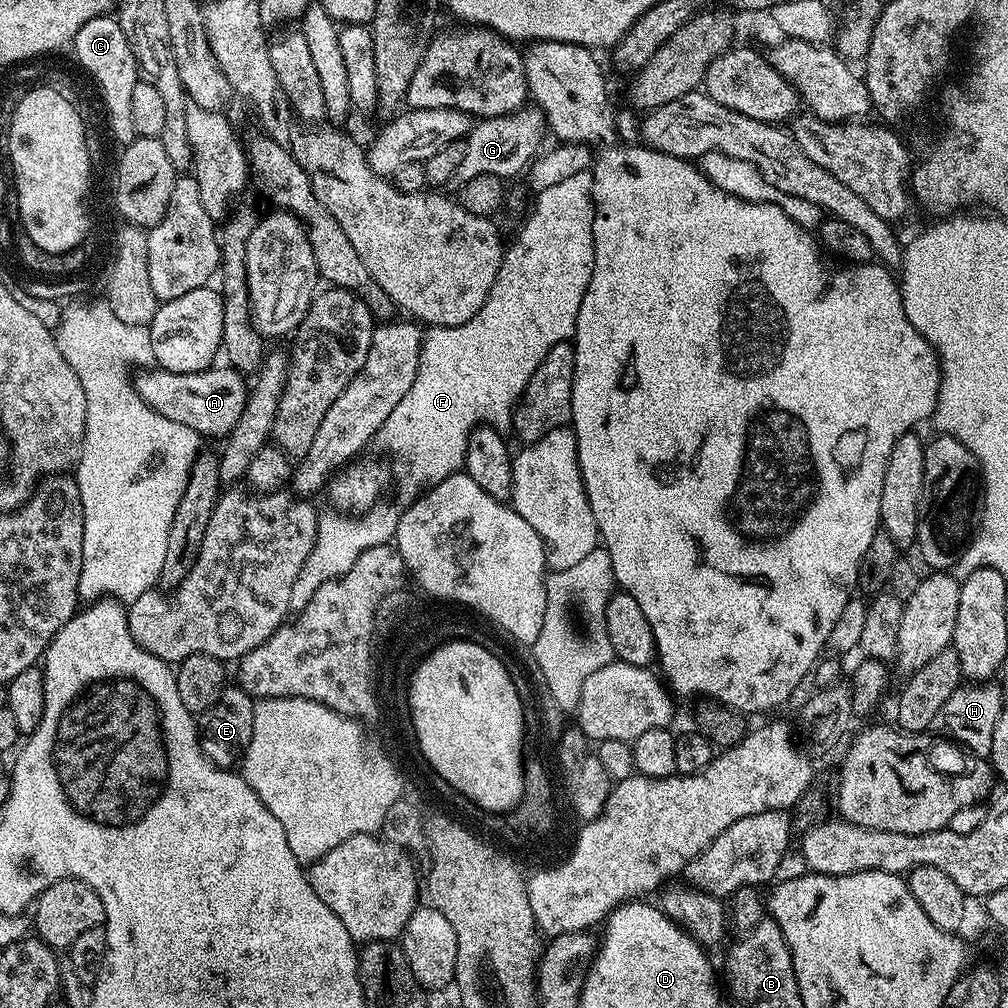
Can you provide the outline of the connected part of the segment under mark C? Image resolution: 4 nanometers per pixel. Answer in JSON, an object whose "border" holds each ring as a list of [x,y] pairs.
{"border":[[[115,15],[90,18],[86,26],[78,30],[80,59],[96,73],[104,94],[108,97],[108,106],[112,111],[112,124],[115,128],[117,142],[121,145],[134,142],[137,138],[130,111],[132,91],[138,79],[138,69],[134,50],[130,50],[130,42],[126,42],[126,34],[122,34],[122,26]]]}

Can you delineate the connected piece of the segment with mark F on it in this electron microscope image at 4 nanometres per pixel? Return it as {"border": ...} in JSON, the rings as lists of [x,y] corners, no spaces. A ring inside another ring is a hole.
{"border":[[[591,171],[565,178],[558,182],[558,186],[539,192],[535,199],[536,205],[525,218],[516,241],[507,245],[504,261],[482,310],[462,326],[433,327],[425,335],[414,386],[410,386],[406,398],[394,406],[390,418],[386,418],[376,431],[375,447],[392,455],[390,472],[394,484],[396,480],[400,487],[401,505],[411,504],[422,490],[441,484],[446,477],[455,476],[463,469],[466,446],[473,430],[481,426],[511,429],[512,411],[523,396],[534,370],[542,366],[542,358],[546,358],[556,344],[571,341],[576,335],[578,310],[594,270],[596,207],[592,204]]]}

